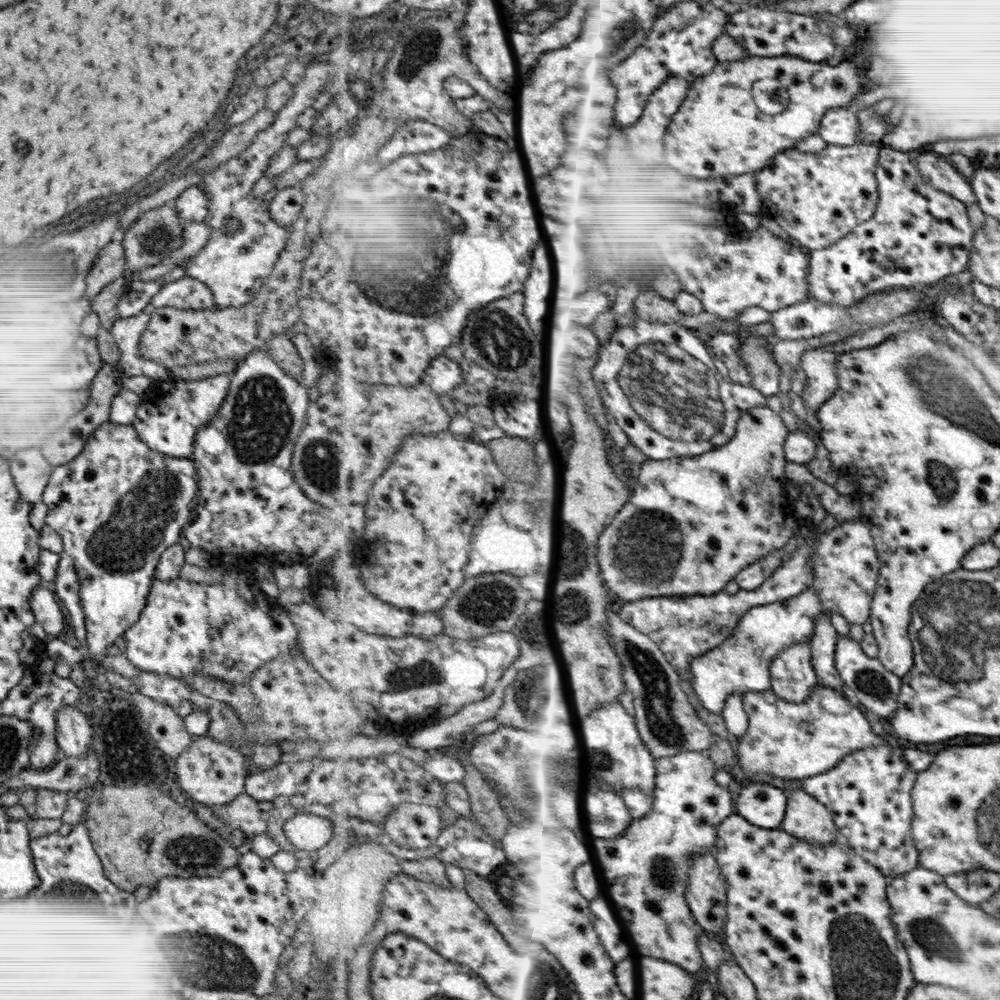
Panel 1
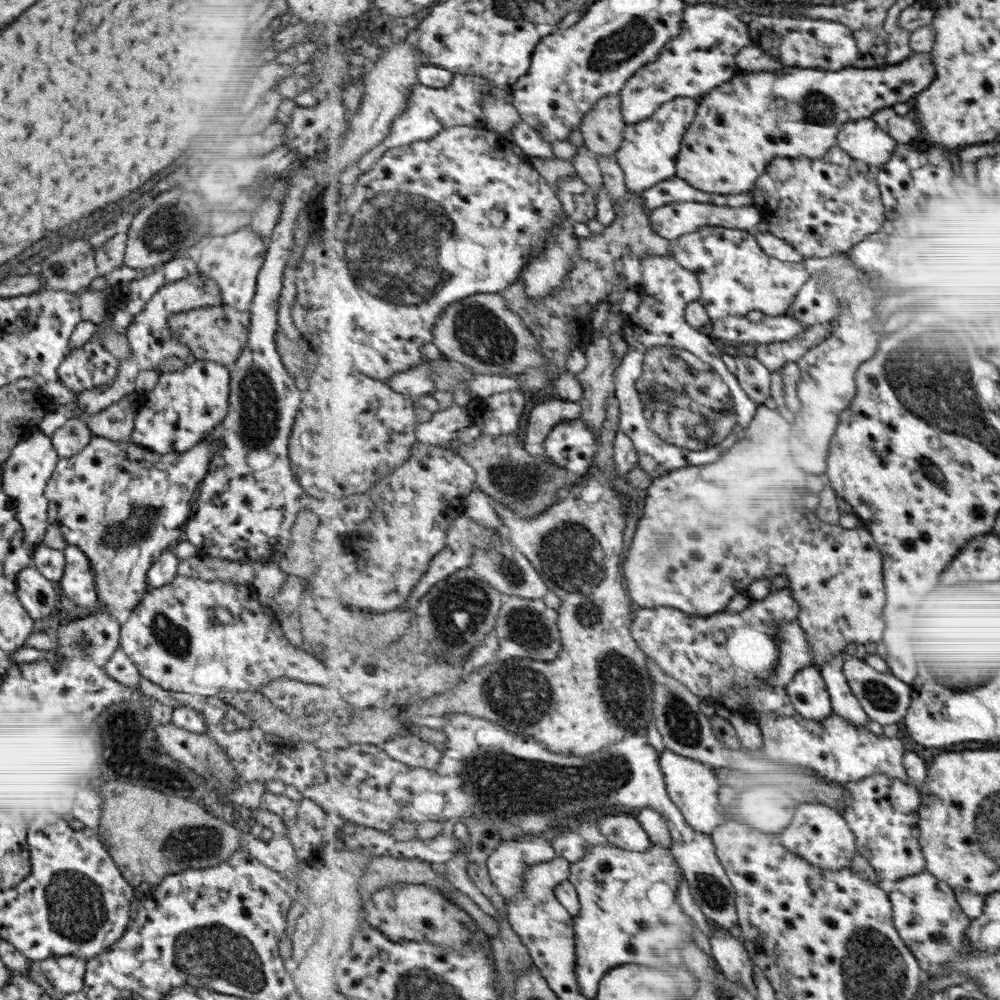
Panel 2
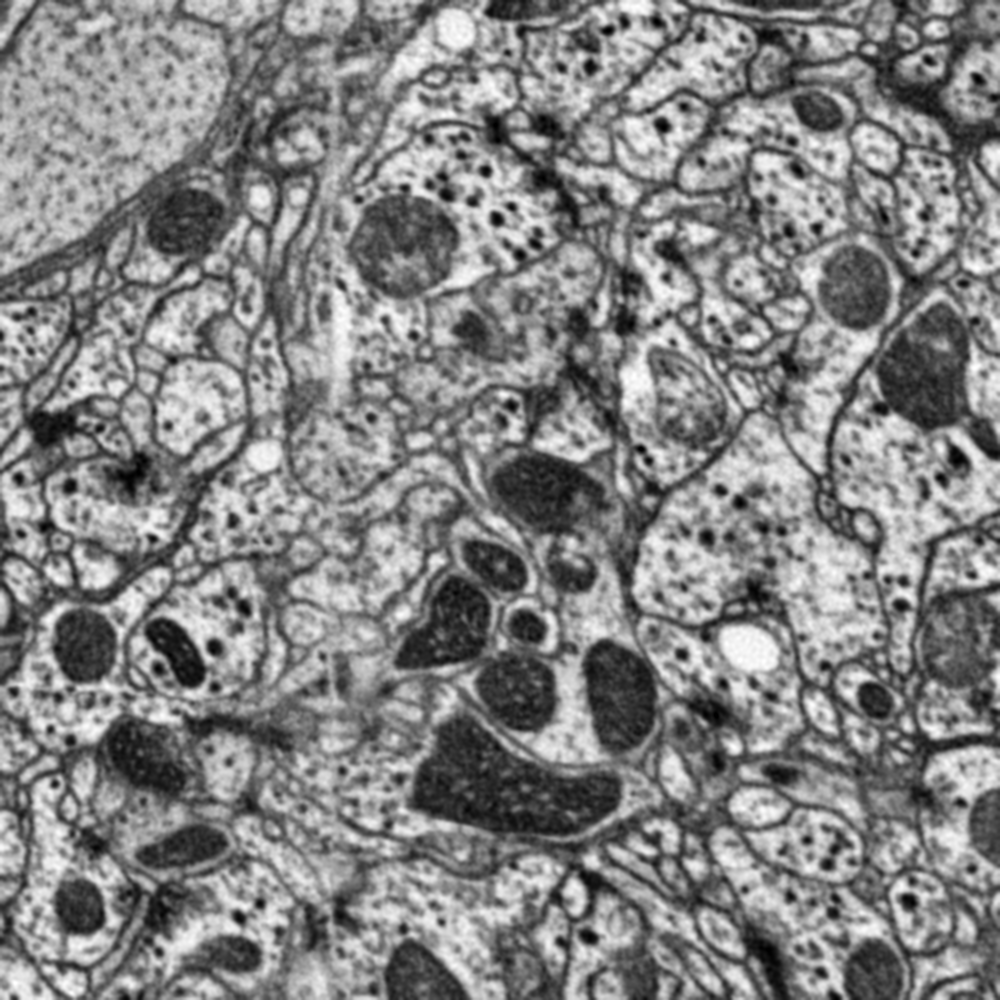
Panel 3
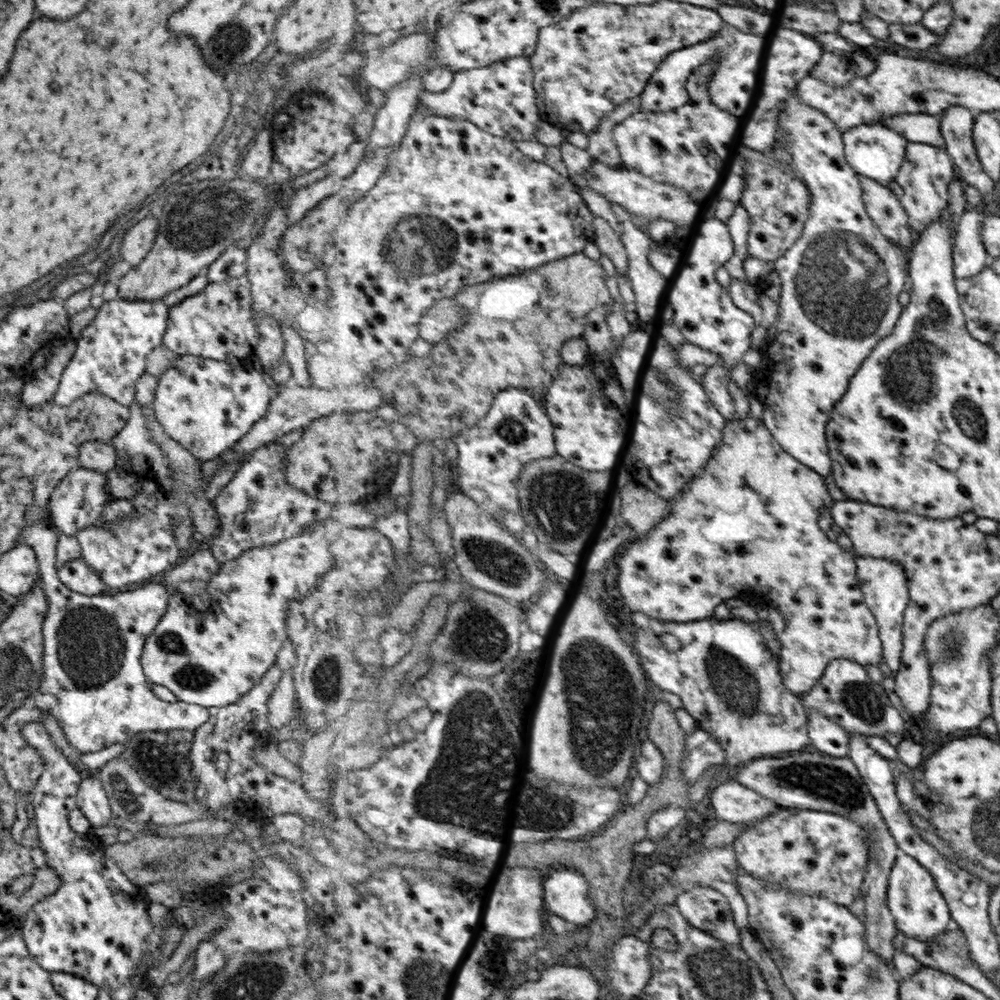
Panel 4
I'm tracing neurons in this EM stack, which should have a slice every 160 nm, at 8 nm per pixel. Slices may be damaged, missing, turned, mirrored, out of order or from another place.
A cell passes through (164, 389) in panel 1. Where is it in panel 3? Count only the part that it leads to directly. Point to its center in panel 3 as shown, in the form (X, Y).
(197, 397)

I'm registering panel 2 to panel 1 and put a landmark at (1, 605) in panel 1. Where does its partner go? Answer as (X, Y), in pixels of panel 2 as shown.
(0, 597)

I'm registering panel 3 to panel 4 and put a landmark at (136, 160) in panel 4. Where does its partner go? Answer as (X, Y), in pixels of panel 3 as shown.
(133, 159)

